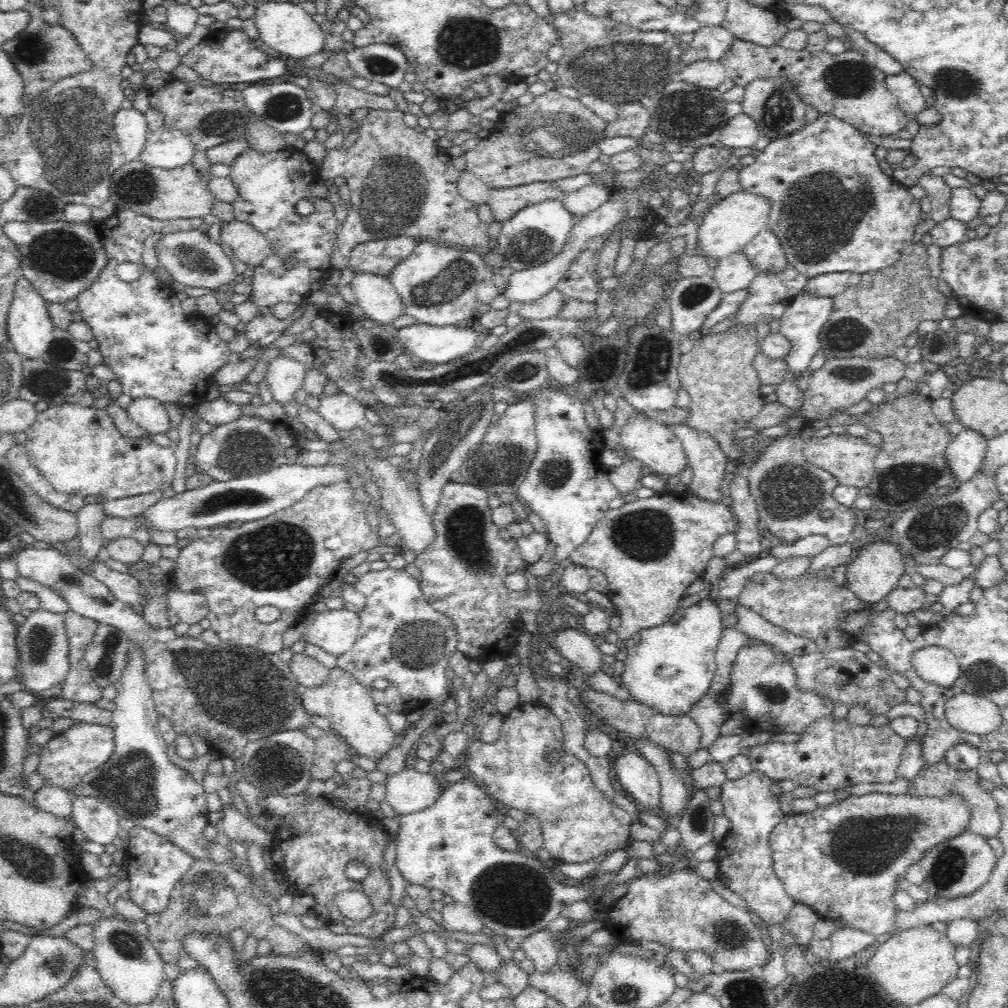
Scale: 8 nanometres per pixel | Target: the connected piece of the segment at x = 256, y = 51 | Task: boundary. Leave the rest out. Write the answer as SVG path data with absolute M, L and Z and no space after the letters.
M241 29L239 30L216 30L210 32L206 38L192 48L186 56L182 56L181 64L195 70L202 77L202 82L217 84L256 84L259 81L284 76L287 70L287 62L284 62L279 55L272 55L262 52Z

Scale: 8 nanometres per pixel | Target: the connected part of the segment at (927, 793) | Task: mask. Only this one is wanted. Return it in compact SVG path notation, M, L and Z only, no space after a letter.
M944 758L938 760L936 763L925 762L915 782L908 784L907 788L908 791L906 794L918 798L930 797L941 799L956 794L966 801L968 811L970 811L966 830L972 831L980 836L986 836L987 838L997 836L1000 832L1001 816L999 805L996 799L992 797L992 794L982 788L981 777L978 775L977 770L960 770L959 768L954 768Z

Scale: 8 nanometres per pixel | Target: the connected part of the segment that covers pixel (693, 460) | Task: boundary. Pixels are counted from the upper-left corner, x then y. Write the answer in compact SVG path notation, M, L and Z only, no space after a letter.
M684 423L670 424L668 427L681 440L687 463L693 470L689 492L700 499L717 502L721 497L724 470L732 467L720 443L711 434Z

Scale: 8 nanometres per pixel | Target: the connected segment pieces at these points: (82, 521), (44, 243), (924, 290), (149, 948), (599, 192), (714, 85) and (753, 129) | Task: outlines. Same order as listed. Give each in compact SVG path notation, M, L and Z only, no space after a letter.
M106 499L100 503L86 504L77 515L78 537L81 539L80 551L86 559L94 559L100 548L103 548L101 526L107 518L104 505Z
M92 218L84 224L66 222L64 220L29 223L12 221L3 226L6 236L18 247L20 254L21 276L26 277L36 293L48 303L66 303L76 299L80 292L90 288L107 263L107 256L99 235L98 222Z
M921 242L912 243L894 265L864 273L858 284L834 296L832 313L820 335L821 350L828 358L894 357L896 349L904 346L907 336L916 332L922 320L940 321L945 312L945 297L940 294L936 279L932 279L926 261L926 247Z
M101 916L92 924L92 954L95 969L104 985L116 996L116 999L128 1004L141 1004L152 1001L158 993L163 980L163 960L154 945L146 936L138 933L131 921L122 916Z
M592 182L579 190L563 195L561 199L570 214L577 214L581 217L602 206L612 191L600 183Z
M698 60L679 73L679 79L698 88L717 90L727 80L720 61Z
M746 113L732 117L722 129L720 140L724 147L729 149L754 149L757 140L761 138L758 125Z

